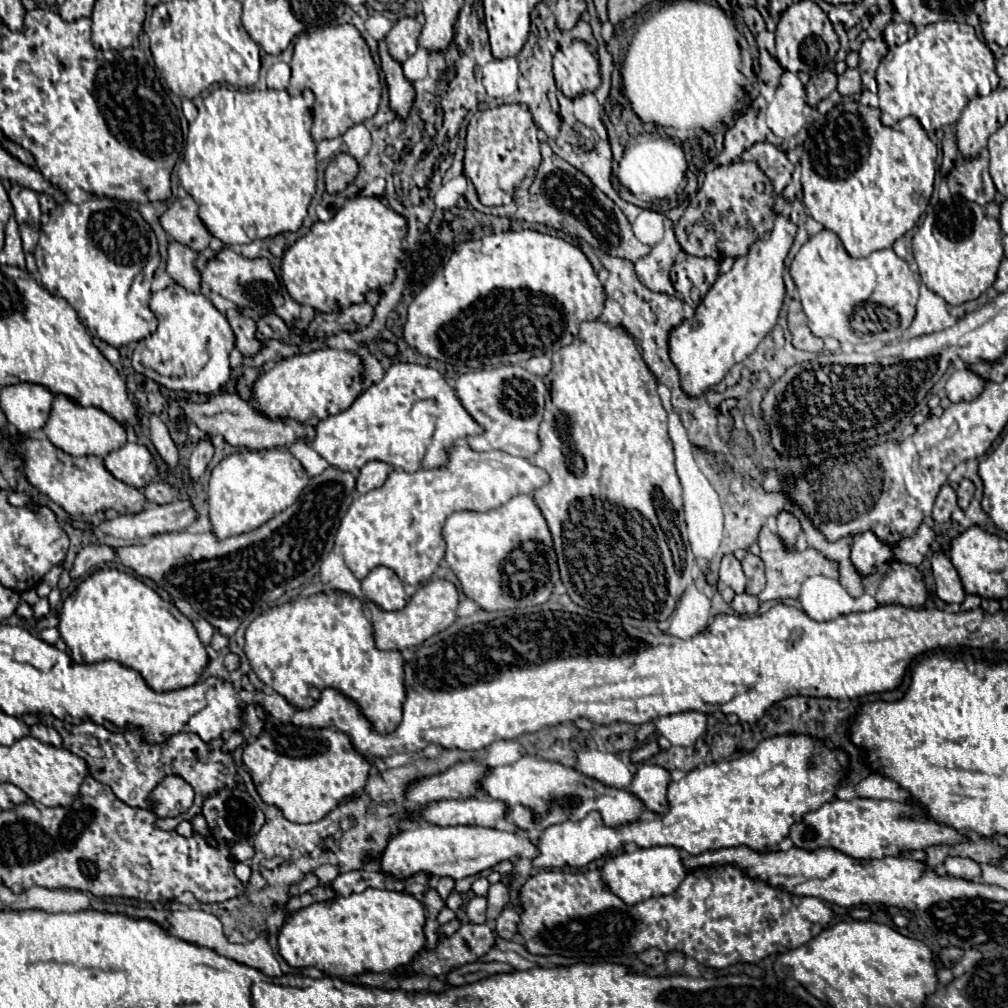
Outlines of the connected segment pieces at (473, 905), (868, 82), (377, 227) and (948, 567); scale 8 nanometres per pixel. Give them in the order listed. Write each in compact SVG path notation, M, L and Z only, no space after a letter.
M476 896L474 900L470 900L466 906L466 914L472 924L482 924L486 920L486 898Z
M867 39L862 48L858 50L860 54L860 76L862 76L862 90L868 90L868 92L876 92L876 68L880 64L880 60L886 56L888 52L888 46L884 39Z
M354 196L348 198L342 208L328 222L316 222L312 224L310 232L302 238L298 238L284 254L282 258L282 280L290 292L290 296L304 304L312 306L318 312L332 314L342 308L348 308L352 304L364 302L366 294L370 290L380 290L388 286L394 280L394 272L398 266L398 258L402 254L402 240L406 238L408 224L406 218L394 212L390 206L382 204L380 198L366 198L366 196Z
M944 552L932 554L932 570L936 580L936 594L948 604L960 604L964 600L964 588L956 568Z

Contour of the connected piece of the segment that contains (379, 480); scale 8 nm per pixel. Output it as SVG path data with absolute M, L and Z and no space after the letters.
M368 462L360 472L358 472L358 480L356 480L356 490L360 492L360 494L364 494L364 492L370 492L370 490L374 490L374 488L380 488L384 482L386 482L386 478L388 478L388 474L392 472L392 466L390 464L386 464L386 462Z

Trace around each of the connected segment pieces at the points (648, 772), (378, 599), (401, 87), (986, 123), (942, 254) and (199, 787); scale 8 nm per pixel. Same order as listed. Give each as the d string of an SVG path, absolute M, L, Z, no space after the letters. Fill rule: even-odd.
M642 764L634 774L634 782L630 784L630 792L636 794L650 812L664 814L668 812L666 788L670 784L670 772L656 764Z
M376 566L362 580L362 592L364 592L364 598L372 600L384 610L400 610L410 600L410 596L404 592L402 580L396 576L394 570L386 566Z
M384 40L378 44L378 50L380 50L380 58L382 58L382 70L386 76L388 92L390 92L390 108L398 118L406 120L410 114L410 108L414 104L414 86L410 80L404 78L402 64L390 56Z
M990 96L974 98L956 122L956 146L962 158L976 158L986 148L988 136L998 128L996 106Z
M952 198L950 202L936 204L914 234L912 250L922 282L954 306L976 300L982 292L986 292L994 284L998 266L1004 258L998 220L988 218L982 206L964 198Z
M38 714L40 724L54 728L62 736L62 748L70 750L72 754L78 754L88 762L88 770L94 780L100 780L102 784L110 786L112 792L128 806L138 806L146 808L148 806L148 792L162 782L162 778L170 774L178 774L184 780L190 782L190 786L196 792L196 800L192 808L184 814L178 816L176 820L160 820L160 828L174 830L182 820L192 820L196 814L202 812L202 802L222 788L236 788L236 764L230 752L222 752L224 740L216 738L208 743L202 742L197 734L180 732L170 736L162 744L150 744L142 740L142 730L132 728L126 732L108 732L104 726L96 726L92 720L82 722L82 724L68 724L64 720L58 720L48 714ZM90 748L94 752L90 752ZM98 752L102 756L98 756ZM210 792L210 794L208 794Z

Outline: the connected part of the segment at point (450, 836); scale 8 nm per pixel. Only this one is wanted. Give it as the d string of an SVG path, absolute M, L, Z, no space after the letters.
M422 822L412 830L404 830L392 836L380 856L380 864L382 872L388 872L396 878L412 876L416 872L428 872L430 876L450 876L458 880L466 876L476 876L488 868L494 868L502 860L516 860L518 856L528 860L534 860L538 856L538 848L518 832L512 834L480 826L440 828L436 824Z

